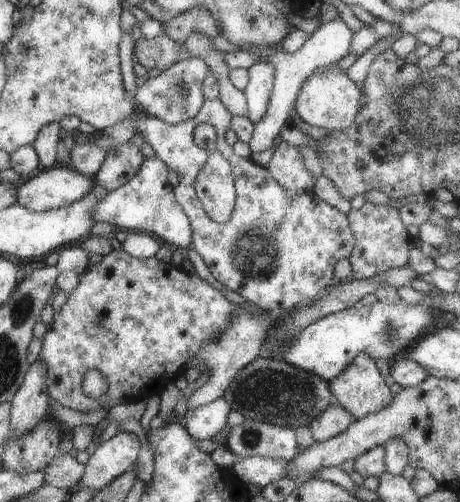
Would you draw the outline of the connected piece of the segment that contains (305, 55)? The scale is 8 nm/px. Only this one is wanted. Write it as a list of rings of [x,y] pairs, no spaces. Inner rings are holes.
[[[337,17],[323,21],[294,52],[279,51],[266,57],[259,57],[259,61],[267,61],[274,66],[274,79],[265,112],[253,124],[254,129],[248,142],[249,152],[261,152],[272,146],[273,139],[278,135],[281,127],[288,122],[287,112],[293,107],[301,83],[313,72],[314,68],[330,65],[343,58],[350,47],[350,34],[345,23]]]

